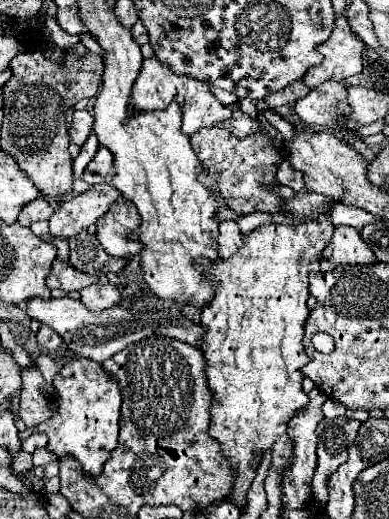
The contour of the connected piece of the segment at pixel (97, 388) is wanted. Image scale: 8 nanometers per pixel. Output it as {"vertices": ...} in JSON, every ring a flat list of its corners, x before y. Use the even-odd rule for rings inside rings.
{"vertices":[[74,358,54,376,52,386,56,388,54,412,46,422,38,424,34,430,48,436,48,446,46,448,56,452,58,458,62,458,66,454,72,454,82,464,86,474,98,476,102,472,102,464,106,462,106,458,110,456,110,452,118,444,118,418,120,418,122,398,120,398,116,378,110,372,104,372,104,368,98,362,92,362,88,358]]}

